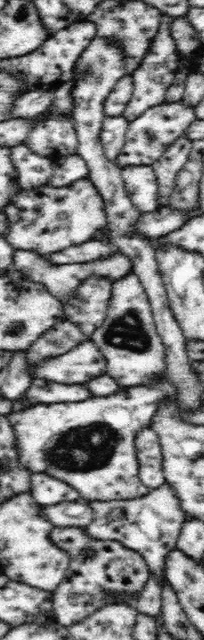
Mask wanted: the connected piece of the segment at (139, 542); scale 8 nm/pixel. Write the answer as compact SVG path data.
M163 483L157 489L151 488L145 497L108 502L96 501L91 502L90 506L94 520L86 526L89 536L97 540L121 542L125 547L140 553L152 571L152 575L156 575L161 584L167 582L163 574L165 559L169 551L176 548L176 542L185 521L180 509L180 501L170 485Z

